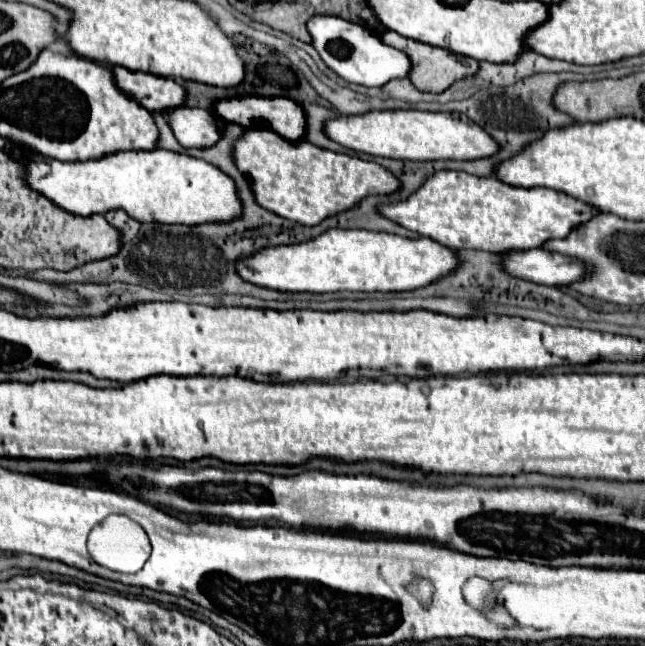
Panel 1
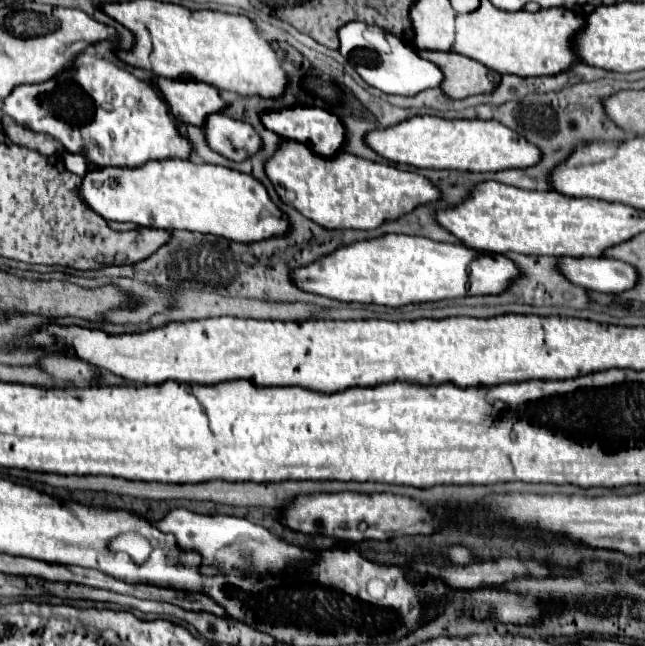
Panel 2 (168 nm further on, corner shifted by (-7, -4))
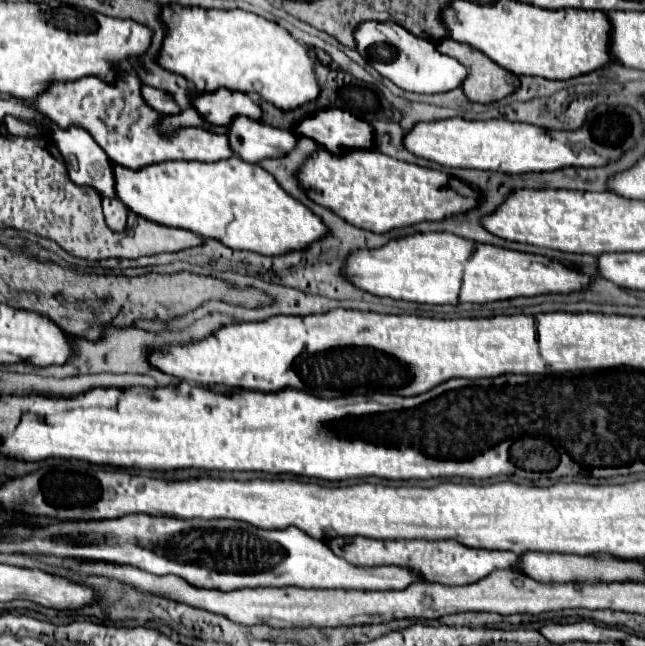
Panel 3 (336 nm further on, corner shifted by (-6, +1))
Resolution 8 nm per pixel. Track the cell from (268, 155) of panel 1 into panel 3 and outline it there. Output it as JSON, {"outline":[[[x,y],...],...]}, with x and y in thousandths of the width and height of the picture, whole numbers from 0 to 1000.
{"outline":[[[495,232],[473,251],[464,279],[491,316],[516,322],[532,341],[581,362],[650,344],[690,341],[743,319],[743,307],[712,300],[693,269],[612,248],[584,232],[550,232],[538,241],[516,241],[507,232]]]}

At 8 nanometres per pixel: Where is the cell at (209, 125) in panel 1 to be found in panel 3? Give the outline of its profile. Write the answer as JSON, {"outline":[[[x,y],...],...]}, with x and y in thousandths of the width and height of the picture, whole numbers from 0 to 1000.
{"outline":[[[371,180],[371,186],[355,195],[355,217],[364,241],[380,251],[402,251],[448,238],[460,226],[464,207]]]}

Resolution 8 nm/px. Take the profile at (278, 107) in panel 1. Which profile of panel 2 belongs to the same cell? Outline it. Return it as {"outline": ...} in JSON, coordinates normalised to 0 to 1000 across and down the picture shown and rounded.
{"outline":[[[459,163],[459,166],[431,169],[431,172],[416,172],[416,175],[403,178],[403,187],[412,200],[425,203],[428,209],[434,209],[440,215],[465,218],[499,243],[515,243],[515,237],[524,237],[527,218],[533,218],[533,193],[527,193],[527,187],[521,187],[521,178],[515,178],[502,169],[493,169],[493,166]]]}

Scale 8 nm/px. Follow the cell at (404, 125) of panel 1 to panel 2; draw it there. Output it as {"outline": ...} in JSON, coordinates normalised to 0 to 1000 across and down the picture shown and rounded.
{"outline":[[[636,181],[598,200],[580,200],[564,209],[564,221],[608,252],[626,252],[651,262],[713,262],[713,265],[778,265],[816,262],[837,249],[837,231],[800,209],[772,187]]]}

